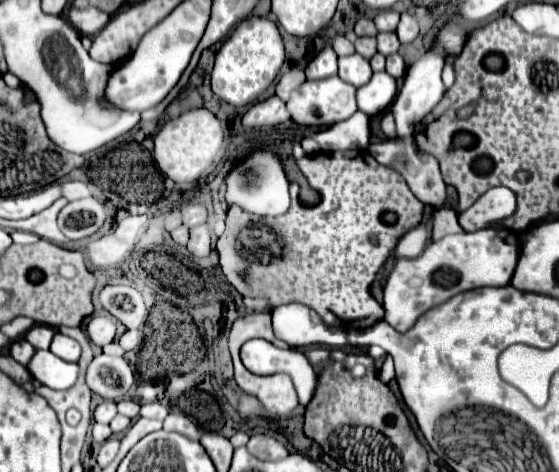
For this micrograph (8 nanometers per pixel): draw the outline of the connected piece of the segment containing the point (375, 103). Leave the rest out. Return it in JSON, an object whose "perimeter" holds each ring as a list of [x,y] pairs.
{"perimeter":[[[375,72],[371,82],[357,88],[357,106],[367,116],[375,116],[389,108],[397,94],[395,78],[387,72]]]}

